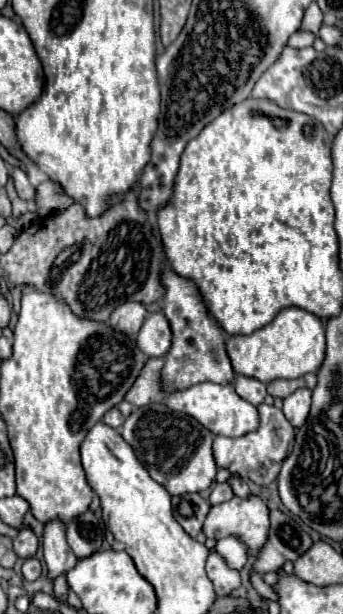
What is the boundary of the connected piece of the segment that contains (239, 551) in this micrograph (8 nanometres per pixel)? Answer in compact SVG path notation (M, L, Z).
M230 535L230 537L224 537L216 543L216 551L228 561L228 565L232 569L242 569L248 561L248 547L244 547L244 541L236 535Z

